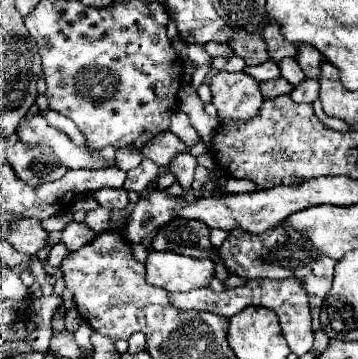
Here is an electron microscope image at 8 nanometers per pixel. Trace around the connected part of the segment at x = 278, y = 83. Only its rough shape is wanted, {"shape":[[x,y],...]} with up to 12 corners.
{"shape":[[283,77],[261,83],[261,95],[273,99],[289,93],[289,81]]}

